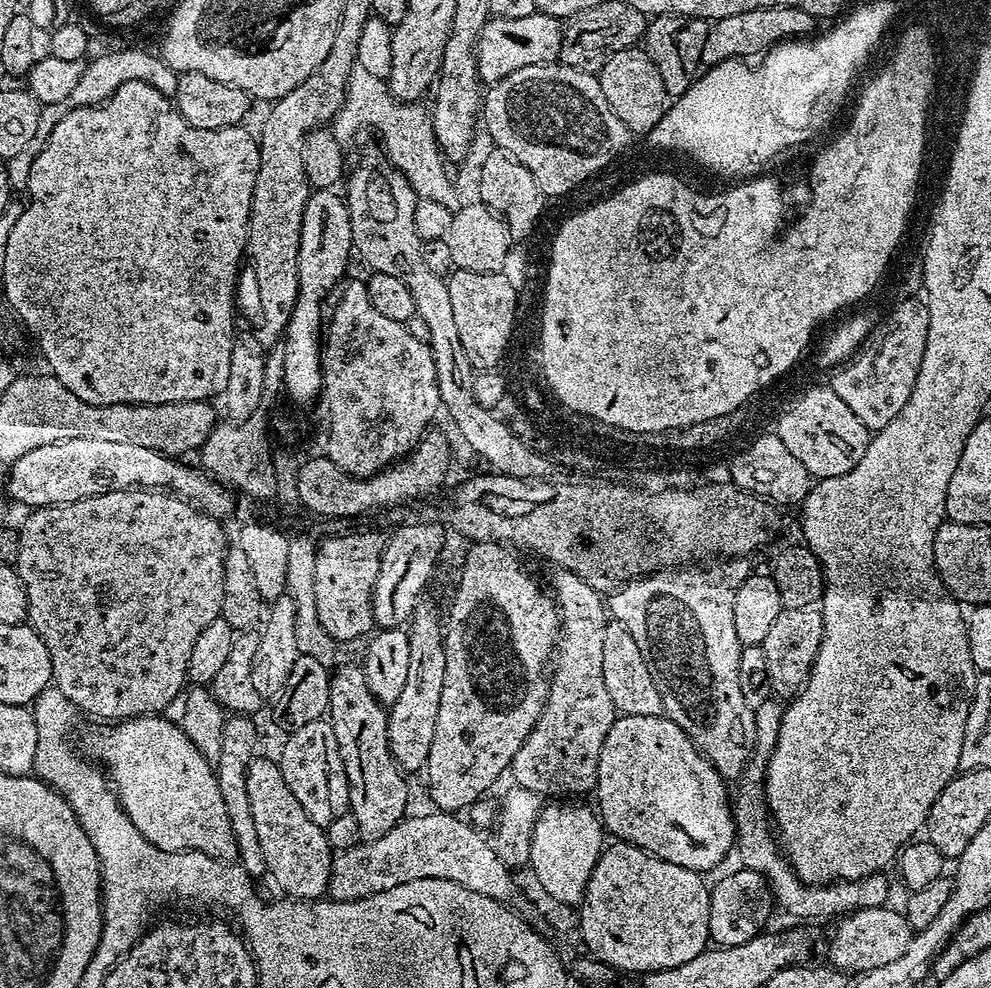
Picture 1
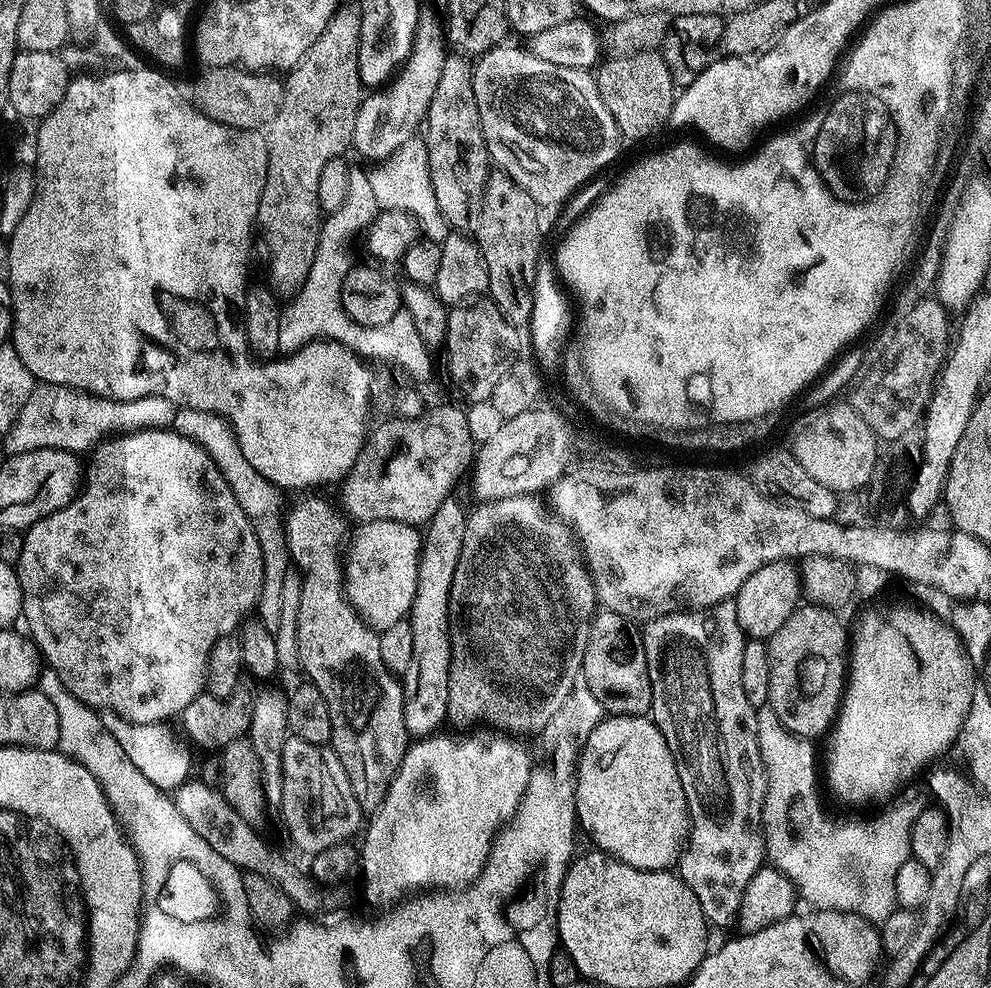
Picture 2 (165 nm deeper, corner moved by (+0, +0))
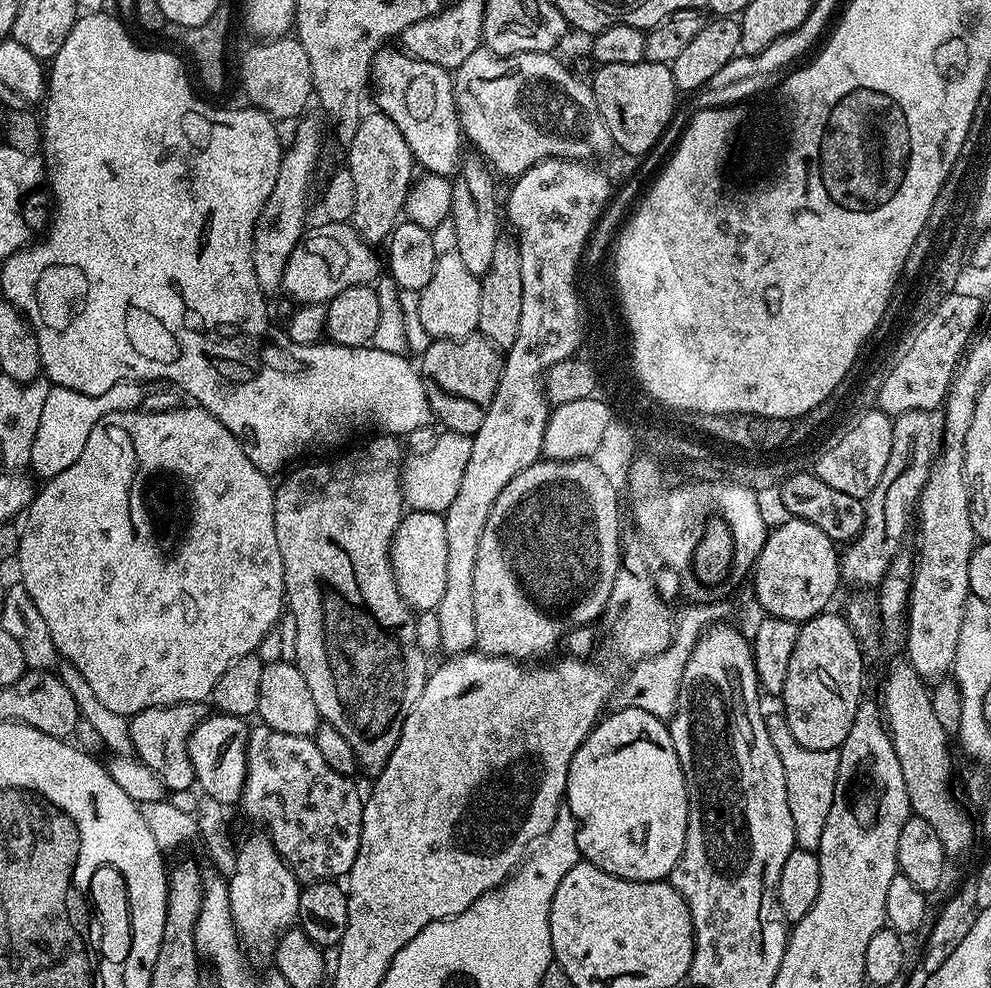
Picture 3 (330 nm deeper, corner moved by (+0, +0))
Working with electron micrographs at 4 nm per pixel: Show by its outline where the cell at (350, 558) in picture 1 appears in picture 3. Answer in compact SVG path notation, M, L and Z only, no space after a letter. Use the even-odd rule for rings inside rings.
M405 511L392 539L392 573L402 598L417 613L431 612L439 606L442 594L446 594L446 522L441 513Z

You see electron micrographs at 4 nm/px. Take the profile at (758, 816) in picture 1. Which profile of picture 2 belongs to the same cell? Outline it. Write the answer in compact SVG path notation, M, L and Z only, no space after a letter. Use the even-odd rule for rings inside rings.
M767 703L756 709L756 725L758 726L758 750L762 754L762 762L768 770L768 789L762 810L764 823L764 850L766 860L771 867L777 868L790 878L796 888L797 897L804 900L816 910L833 912L859 912L865 920L879 925L898 905L894 894L894 878L898 874L902 862L910 858L912 843L910 834L914 822L918 822L918 814L922 814L926 801L920 796L912 796L908 804L896 804L888 808L880 816L880 821L871 828L868 824L843 824L840 820L828 816L824 809L824 800L820 797L822 776L816 773L816 748L811 739L796 736L778 719L778 714Z

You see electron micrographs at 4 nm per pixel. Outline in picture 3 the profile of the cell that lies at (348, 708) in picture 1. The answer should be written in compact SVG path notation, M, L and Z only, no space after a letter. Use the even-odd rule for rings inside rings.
M376 434L371 438L373 440L358 445L353 452L348 452L345 456L336 456L333 460L320 460L317 464L304 464L301 468L293 467L287 473L289 476L281 484L277 483L274 488L276 494L274 534L278 534L278 550L282 550L286 608L297 623L295 666L302 674L302 678L306 678L306 686L310 686L310 695L314 698L314 706L318 706L321 721L334 726L334 730L338 730L338 734L342 734L342 738L350 742L350 750L354 750L359 771L369 772L369 777L375 778L386 766L390 754L394 754L394 746L398 746L402 726L428 681L430 663L428 664L429 657L418 646L417 613L402 598L392 573L392 539L406 511L404 492L400 489L400 474L406 452L400 449L401 441L395 436Z

